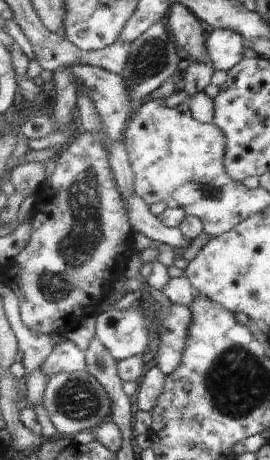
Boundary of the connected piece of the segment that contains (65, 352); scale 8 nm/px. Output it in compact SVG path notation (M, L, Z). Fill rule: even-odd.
M67 339L55 346L53 353L43 364L42 372L49 380L59 373L86 371L87 367L86 354L77 347L75 342Z

